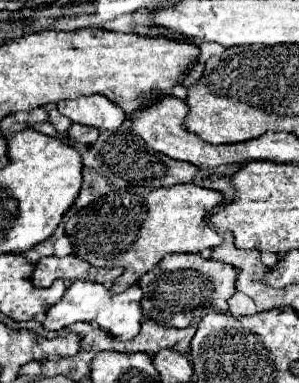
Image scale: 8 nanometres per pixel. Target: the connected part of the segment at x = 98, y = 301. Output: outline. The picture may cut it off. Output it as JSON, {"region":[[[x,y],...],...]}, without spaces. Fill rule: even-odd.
{"region":[[[74,281],[66,289],[62,299],[46,311],[46,317],[44,317],[42,323],[44,323],[46,331],[60,331],[60,329],[64,329],[64,327],[68,327],[76,321],[96,323],[102,331],[116,337],[118,341],[128,341],[128,339],[138,335],[138,329],[142,325],[140,299],[142,299],[142,291],[136,285],[128,287],[120,295],[112,295],[104,285],[98,285],[98,283],[92,283],[92,281]]]}

